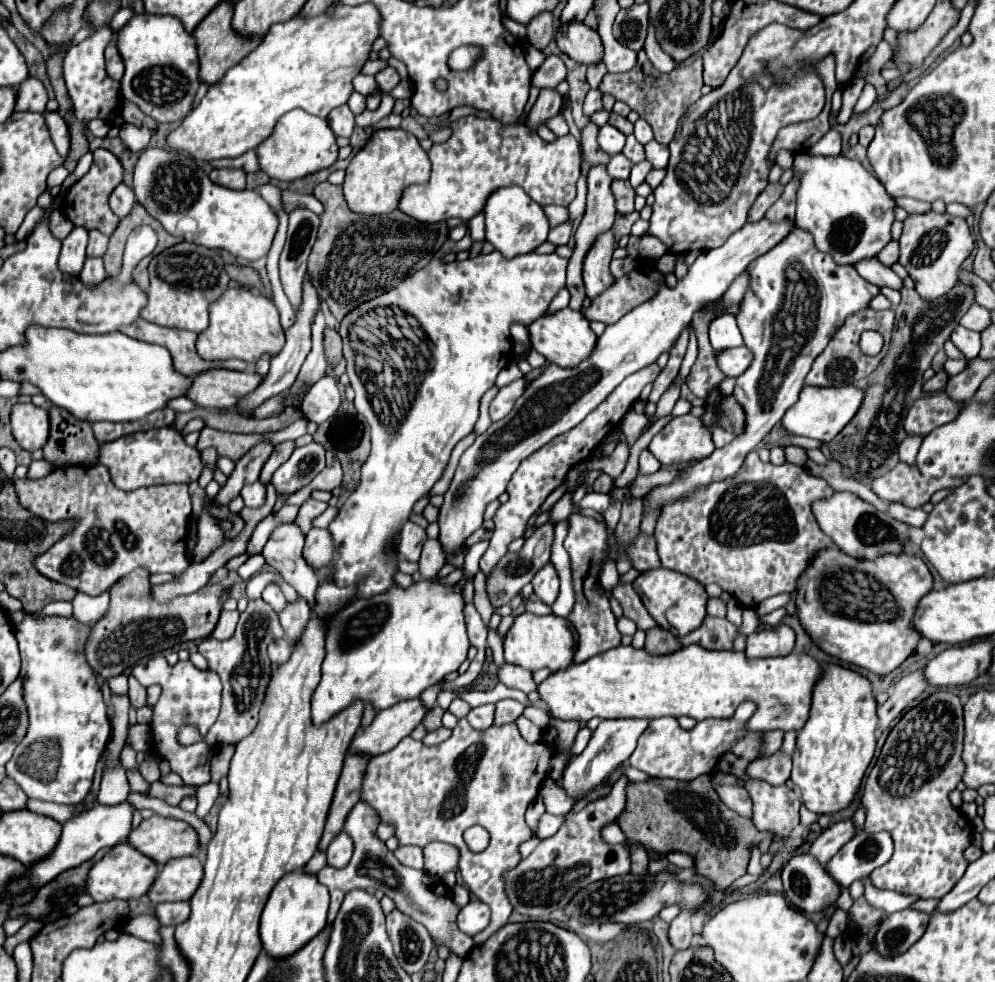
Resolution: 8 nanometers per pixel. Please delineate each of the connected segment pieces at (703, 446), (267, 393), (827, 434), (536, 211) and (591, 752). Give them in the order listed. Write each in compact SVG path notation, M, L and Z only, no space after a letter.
M691 414L673 418L649 444L649 452L663 466L697 462L715 450L711 430Z
M307 278L305 280L305 284L303 284L303 304L299 306L299 310L297 310L297 322L285 332L285 336L287 336L287 342L285 342L285 346L283 346L283 350L271 360L271 370L269 370L269 374L261 380L261 384L253 390L253 392L249 392L243 400L239 400L237 402L237 412L241 414L241 416L249 416L257 406L261 406L265 400L269 400L269 398L273 398L273 396L277 396L277 394L281 394L281 392L287 392L289 388L291 388L291 384L295 382L295 378L297 378L297 374L299 374L299 370L301 370L301 364L305 362L305 358L307 358L307 354L309 354L309 350L311 350L311 316L315 316L315 308L319 308L319 294L313 290L313 284L311 284L311 278Z
M803 386L801 394L799 394L799 400L781 418L781 424L789 434L829 442L845 428L845 424L851 420L851 416L855 416L861 400L863 400L863 390L859 390L855 386L841 386L841 388Z
M517 186L501 188L495 194L491 194L491 198L485 204L483 214L485 214L487 242L491 242L493 248L499 250L507 260L511 260L519 254L529 254L547 240L549 222L547 222L543 208L535 200L531 200L525 194L525 190L521 190Z
M631 718L631 720L601 720L601 724L597 726L597 730L593 732L587 748L575 756L567 770L565 770L565 776L563 776L563 786L565 790L571 794L571 796L577 796L577 794L585 794L589 792L591 788L597 788L623 760L627 760L635 746L637 746L637 740L639 736L647 730L649 726L649 720L647 718Z

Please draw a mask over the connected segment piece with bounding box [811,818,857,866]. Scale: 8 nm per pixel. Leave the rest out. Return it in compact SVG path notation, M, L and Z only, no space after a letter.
M841 820L835 822L831 828L827 828L819 838L813 840L811 844L811 854L823 864L827 866L827 862L857 834L857 828L853 824L853 820Z

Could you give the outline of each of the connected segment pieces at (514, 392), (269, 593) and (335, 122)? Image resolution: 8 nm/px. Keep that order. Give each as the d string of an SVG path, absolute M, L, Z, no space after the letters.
M521 378L521 380L515 380L515 382L511 382L511 384L503 386L503 388L499 388L499 392L497 392L497 396L493 398L491 408L489 408L491 420L493 420L493 422L503 420L503 418L511 412L511 408L515 406L515 400L517 400L519 396L523 396L523 392L525 392L525 380L523 380L523 378Z
M269 584L269 586L263 590L263 600L265 600L275 612L281 612L281 610L285 608L285 604L287 604L287 600L285 600L285 596L281 594L281 590L279 590L277 584Z
M345 104L345 106L339 106L335 110L331 110L331 114L327 116L327 122L337 136L351 136L353 126L355 126L355 116L349 110L349 106Z

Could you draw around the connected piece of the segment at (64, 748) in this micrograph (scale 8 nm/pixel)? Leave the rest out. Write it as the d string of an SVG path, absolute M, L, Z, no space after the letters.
M33 616L25 618L17 630L15 638L21 650L21 676L25 680L25 700L29 708L31 728L21 744L15 748L13 758L7 762L7 776L13 778L29 798L39 798L47 802L75 806L85 800L91 790L97 760L107 746L111 736L111 724L105 712L103 696L97 688L97 676L91 666L85 662L85 640L91 626L83 626L73 618L47 616L43 620L35 620Z

